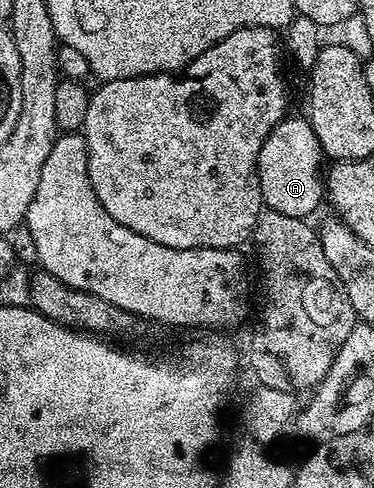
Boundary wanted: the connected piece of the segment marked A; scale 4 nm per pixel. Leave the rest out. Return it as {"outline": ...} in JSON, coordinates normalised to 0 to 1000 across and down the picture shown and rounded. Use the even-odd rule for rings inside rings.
{"outline":[[[765,238],[714,277],[687,328],[687,365],[698,377],[698,408],[709,428],[730,428],[754,441],[824,447],[856,424],[874,395],[864,369],[864,316],[858,295],[813,238]]]}

